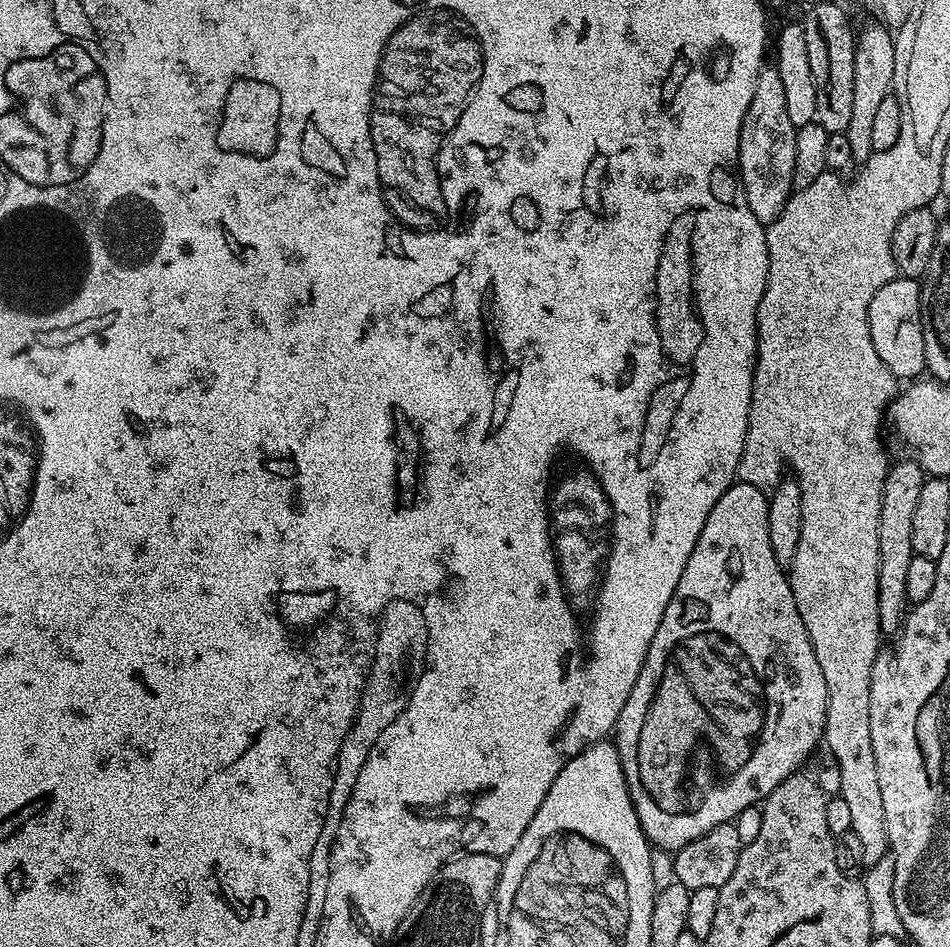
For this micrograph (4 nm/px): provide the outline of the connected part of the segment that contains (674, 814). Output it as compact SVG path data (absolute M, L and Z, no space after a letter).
M734 482L726 494L714 502L714 510L710 510L710 518L706 518L706 526L702 526L702 534L698 534L694 554L690 554L686 570L682 570L682 578L678 578L678 586L674 586L674 598L670 598L666 614L662 614L662 622L658 622L658 631L654 633L654 642L650 642L646 650L638 682L634 682L634 690L630 690L630 698L626 698L626 706L622 706L622 714L614 729L614 743L622 762L622 774L648 843L675 854L694 838L702 838L702 834L714 830L714 826L733 823L737 819L735 816L742 815L751 804L759 805L786 777L799 769L796 767L816 747L821 747L827 701L826 678L822 678L822 666L818 666L818 658L814 658L810 634L806 634L802 614L798 614L792 581L774 558L774 550L770 550L768 496L763 488Z

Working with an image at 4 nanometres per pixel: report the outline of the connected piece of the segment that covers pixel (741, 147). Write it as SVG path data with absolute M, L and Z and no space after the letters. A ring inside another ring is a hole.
M774 66L761 67L758 82L754 86L754 98L750 98L750 110L742 118L742 130L738 142L738 175L744 186L746 202L754 210L754 218L765 226L775 222L782 214L788 197L792 195L794 174L794 122L786 111L786 93L782 78Z

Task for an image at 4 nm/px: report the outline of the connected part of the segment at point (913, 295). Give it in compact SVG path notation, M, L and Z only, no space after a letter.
M897 275L895 280L886 282L886 286L882 286L878 294L874 294L874 298L870 298L868 315L870 339L874 341L874 350L878 350L878 358L886 362L886 370L890 370L890 374L894 374L900 382L915 381L923 377L926 372L926 346L922 342L922 318L920 317L920 286L919 279Z

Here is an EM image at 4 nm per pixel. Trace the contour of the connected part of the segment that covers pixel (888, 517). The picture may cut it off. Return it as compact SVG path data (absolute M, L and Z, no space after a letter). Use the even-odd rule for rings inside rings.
M903 458L891 465L882 486L882 510L878 518L878 618L885 637L899 633L910 603L906 596L906 574L912 558L910 546L914 509L926 473L915 460Z

